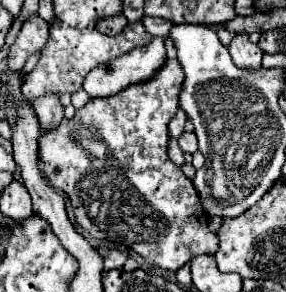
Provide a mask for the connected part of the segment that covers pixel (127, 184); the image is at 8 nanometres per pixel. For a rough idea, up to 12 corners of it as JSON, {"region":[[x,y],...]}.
{"region":[[177,59],[39,137],[93,239],[165,271],[215,255],[167,155]]}

